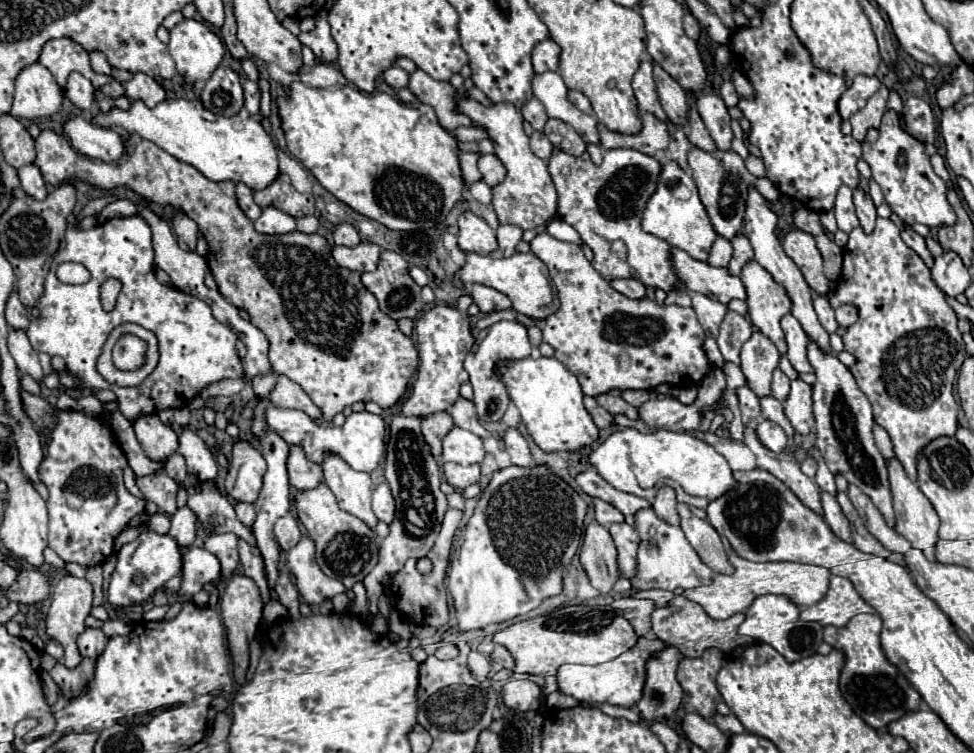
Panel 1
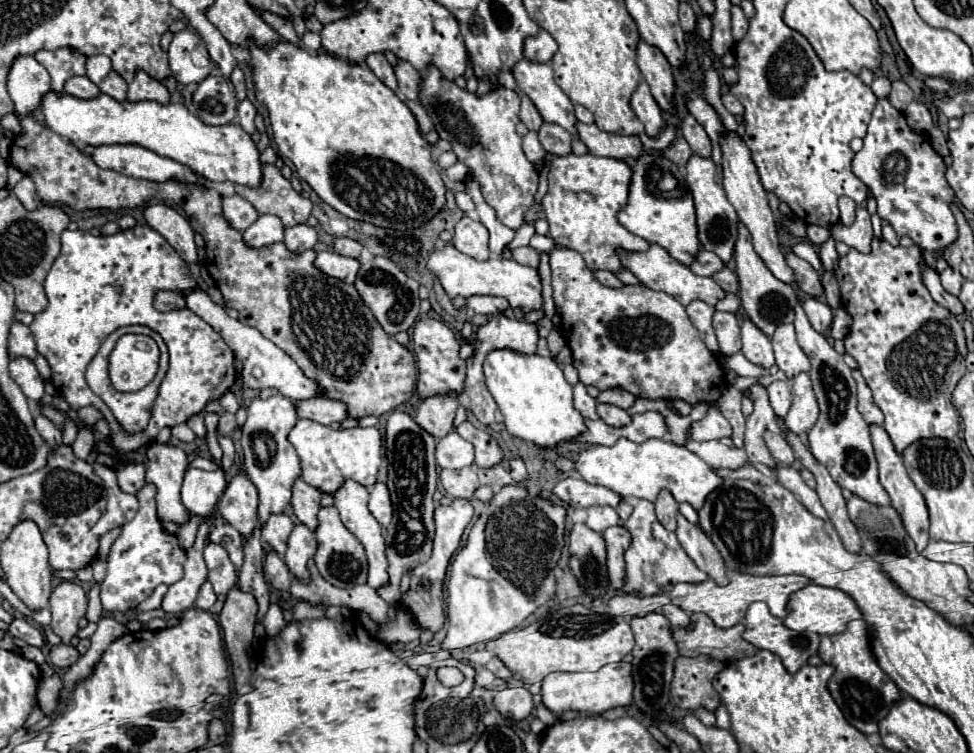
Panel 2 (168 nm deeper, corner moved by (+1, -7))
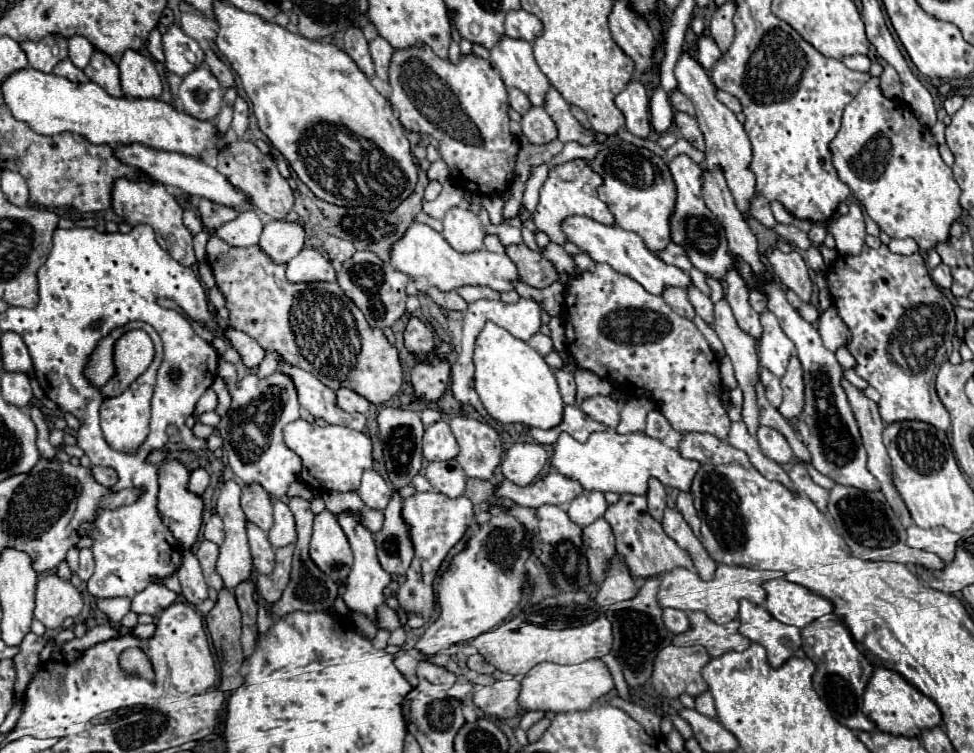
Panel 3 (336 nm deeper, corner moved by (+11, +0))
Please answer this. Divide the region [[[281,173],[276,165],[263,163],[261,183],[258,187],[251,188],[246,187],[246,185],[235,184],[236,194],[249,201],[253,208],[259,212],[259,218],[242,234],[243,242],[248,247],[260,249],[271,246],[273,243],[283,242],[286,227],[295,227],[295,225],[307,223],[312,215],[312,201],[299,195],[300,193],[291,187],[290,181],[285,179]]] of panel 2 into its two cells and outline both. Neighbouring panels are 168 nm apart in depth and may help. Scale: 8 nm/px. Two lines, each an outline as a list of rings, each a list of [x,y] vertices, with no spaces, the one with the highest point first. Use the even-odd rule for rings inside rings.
[[[269,163],[262,164],[262,178],[258,187],[251,188],[246,185],[235,184],[235,191],[240,197],[249,201],[253,208],[259,214],[268,214],[281,219],[281,223],[286,227],[295,227],[295,225],[302,225],[307,223],[309,217],[312,215],[312,201],[310,199],[299,195],[289,180],[281,174],[279,167],[276,165],[269,165]]]
[[[259,214],[259,218],[243,231],[243,242],[248,247],[260,249],[283,242],[285,226],[279,217]]]

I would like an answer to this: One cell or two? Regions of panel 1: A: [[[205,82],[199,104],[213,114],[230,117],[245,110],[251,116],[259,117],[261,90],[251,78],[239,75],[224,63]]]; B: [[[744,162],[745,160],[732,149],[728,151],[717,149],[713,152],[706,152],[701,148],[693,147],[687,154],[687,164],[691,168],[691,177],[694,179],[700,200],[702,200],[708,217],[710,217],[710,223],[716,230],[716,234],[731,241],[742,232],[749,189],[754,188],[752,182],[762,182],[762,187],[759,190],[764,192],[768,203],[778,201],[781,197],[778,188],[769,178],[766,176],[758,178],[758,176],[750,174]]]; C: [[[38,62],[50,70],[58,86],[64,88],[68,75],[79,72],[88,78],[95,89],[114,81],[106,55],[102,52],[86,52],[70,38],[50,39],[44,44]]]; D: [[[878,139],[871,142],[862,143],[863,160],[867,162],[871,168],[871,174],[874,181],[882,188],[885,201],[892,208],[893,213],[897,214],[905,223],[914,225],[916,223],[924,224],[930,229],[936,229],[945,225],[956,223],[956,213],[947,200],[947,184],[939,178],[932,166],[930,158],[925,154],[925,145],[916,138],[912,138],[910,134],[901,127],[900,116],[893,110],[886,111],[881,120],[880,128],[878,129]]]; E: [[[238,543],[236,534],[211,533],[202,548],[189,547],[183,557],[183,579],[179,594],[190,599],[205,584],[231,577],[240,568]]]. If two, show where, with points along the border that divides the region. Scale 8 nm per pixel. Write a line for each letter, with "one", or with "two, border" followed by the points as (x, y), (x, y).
A: two, border (242, 76), (240, 82), (243, 89), (244, 109)
B: one
C: two, border (89, 53), (88, 61), (91, 68), (98, 73), (110, 75)
D: one
E: two, border (202, 547), (211, 552), (219, 561), (221, 566), (220, 576), (222, 578)

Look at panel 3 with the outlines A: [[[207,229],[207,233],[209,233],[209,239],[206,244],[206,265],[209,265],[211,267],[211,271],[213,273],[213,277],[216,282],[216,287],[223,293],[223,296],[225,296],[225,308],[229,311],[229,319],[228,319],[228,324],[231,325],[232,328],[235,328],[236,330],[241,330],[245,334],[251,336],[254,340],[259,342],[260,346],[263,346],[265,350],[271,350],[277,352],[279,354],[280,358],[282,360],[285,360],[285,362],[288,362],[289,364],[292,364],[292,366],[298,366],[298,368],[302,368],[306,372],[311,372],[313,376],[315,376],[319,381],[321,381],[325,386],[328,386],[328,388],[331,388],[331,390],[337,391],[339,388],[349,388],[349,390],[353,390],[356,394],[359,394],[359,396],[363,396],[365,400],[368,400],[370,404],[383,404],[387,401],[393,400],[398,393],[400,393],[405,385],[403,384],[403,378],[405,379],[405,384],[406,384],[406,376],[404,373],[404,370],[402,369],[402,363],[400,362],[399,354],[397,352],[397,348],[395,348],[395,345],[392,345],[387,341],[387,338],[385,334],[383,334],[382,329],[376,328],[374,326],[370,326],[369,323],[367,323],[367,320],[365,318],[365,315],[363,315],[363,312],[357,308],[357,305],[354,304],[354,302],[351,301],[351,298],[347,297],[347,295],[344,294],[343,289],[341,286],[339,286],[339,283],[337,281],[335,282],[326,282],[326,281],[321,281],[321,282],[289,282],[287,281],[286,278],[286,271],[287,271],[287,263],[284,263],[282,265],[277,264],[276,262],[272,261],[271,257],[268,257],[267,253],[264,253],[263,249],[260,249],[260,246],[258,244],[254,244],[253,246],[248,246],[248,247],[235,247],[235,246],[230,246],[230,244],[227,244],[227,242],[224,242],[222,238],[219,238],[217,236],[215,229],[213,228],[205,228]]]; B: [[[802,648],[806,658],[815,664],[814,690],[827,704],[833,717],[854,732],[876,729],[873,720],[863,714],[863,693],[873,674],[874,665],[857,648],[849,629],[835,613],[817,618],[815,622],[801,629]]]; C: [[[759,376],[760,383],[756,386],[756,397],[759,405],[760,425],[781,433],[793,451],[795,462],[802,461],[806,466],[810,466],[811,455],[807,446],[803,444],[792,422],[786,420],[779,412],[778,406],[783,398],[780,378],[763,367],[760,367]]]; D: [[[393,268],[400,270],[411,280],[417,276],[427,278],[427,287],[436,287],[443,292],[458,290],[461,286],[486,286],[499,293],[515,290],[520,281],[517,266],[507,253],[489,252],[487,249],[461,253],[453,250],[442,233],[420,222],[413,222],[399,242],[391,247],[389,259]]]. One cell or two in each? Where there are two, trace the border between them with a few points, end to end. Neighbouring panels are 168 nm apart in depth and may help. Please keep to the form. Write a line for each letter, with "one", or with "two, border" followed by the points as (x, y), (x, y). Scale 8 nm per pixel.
A: one
B: one
C: two, border (760, 382), (766, 399), (777, 408)
D: one

